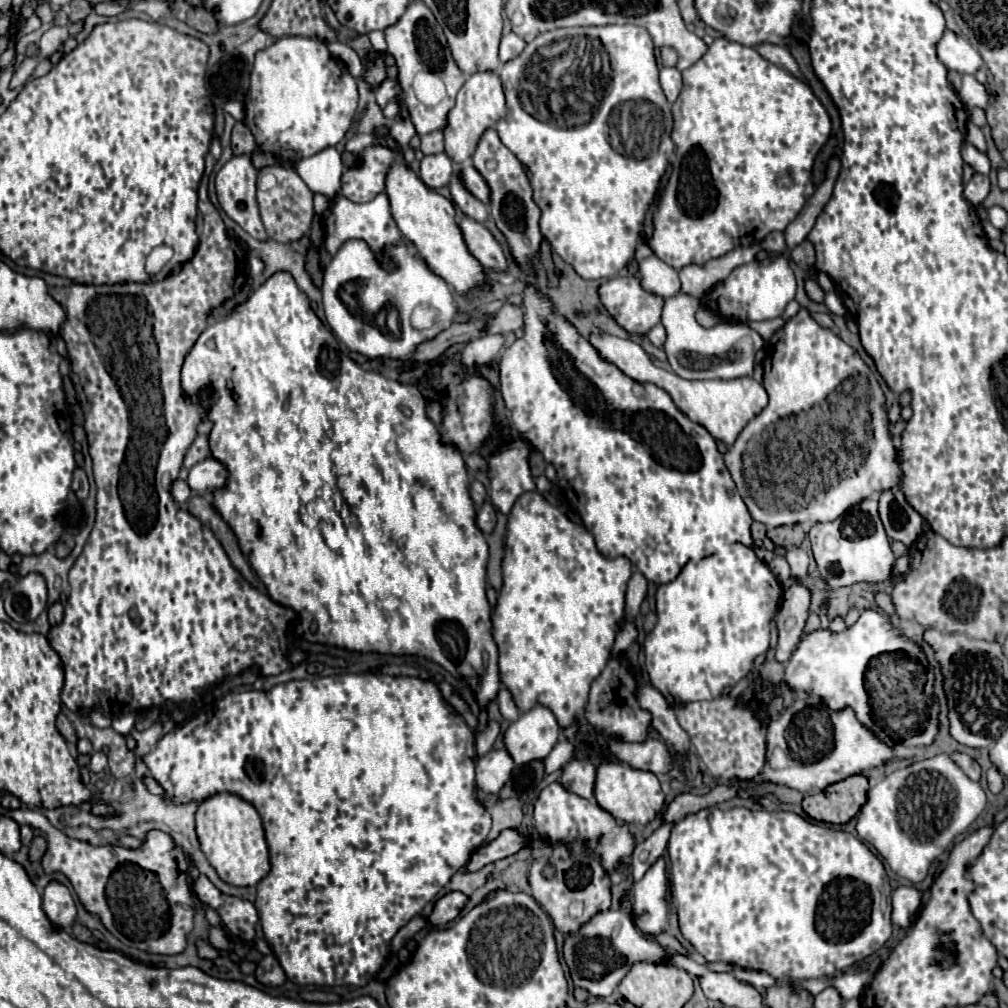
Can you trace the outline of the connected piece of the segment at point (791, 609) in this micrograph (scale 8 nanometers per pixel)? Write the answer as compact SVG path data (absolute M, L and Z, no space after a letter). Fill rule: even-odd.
M794 584L784 592L782 606L776 616L778 624L778 644L774 650L776 662L784 662L784 658L790 658L792 650L796 648L808 618L808 606L810 606L808 588Z

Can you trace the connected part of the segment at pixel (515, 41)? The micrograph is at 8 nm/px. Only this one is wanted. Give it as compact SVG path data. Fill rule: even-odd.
M514 32L502 36L502 40L500 40L500 60L508 62L508 60L516 58L524 50L524 46L526 46L526 42L520 36L516 36Z

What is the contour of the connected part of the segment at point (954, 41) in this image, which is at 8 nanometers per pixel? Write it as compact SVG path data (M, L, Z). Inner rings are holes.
M944 30L944 36L936 44L938 60L948 68L956 70L960 74L976 74L980 66L984 66L982 56L978 50L960 34L954 34L952 30Z

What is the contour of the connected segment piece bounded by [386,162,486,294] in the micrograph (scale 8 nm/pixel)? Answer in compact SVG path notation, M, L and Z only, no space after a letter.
M404 162L392 164L386 178L386 194L390 198L392 218L396 220L400 232L416 246L418 256L424 258L440 278L444 278L460 294L484 286L486 276L480 262L468 252L462 240L462 232L454 220L454 206L450 200L430 190Z

